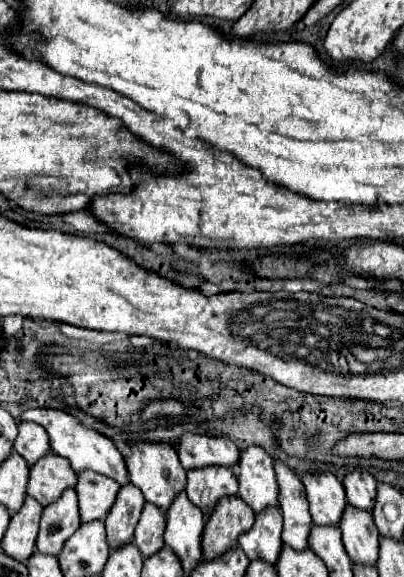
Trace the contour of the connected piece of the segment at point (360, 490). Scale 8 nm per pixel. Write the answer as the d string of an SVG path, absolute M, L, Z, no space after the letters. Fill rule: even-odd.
M351 472L343 480L347 502L361 510L371 510L375 504L375 488L377 482L369 472Z

